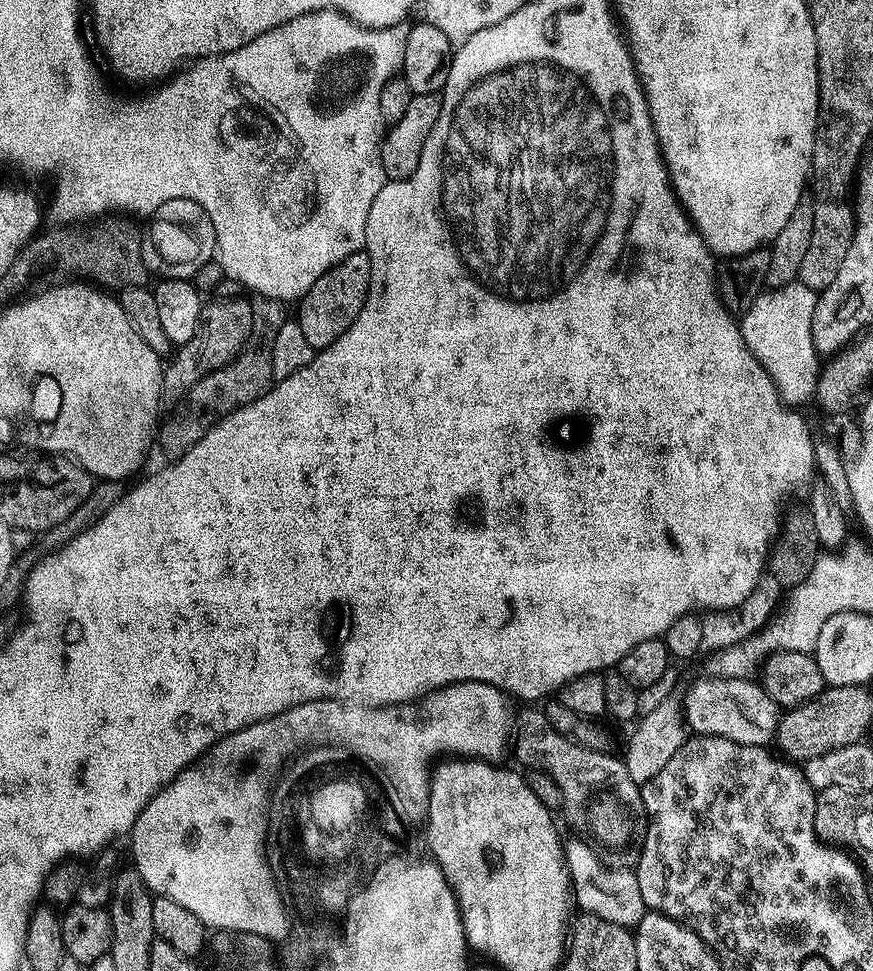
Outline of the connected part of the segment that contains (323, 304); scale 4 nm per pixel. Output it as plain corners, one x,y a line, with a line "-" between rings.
364,250
342,258
342,262
326,270
326,274
322,274
322,278
310,286
310,290
299,301
298,319
302,334
306,334
306,342
310,342
312,349
329,348
335,340
342,338
342,334
346,334
346,330
358,318
369,290
370,258

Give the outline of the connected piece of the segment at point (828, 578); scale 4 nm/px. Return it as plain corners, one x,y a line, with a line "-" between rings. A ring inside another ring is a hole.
824,554
824,568
820,568
820,576
812,572
791,589
792,596
779,605
778,611
756,635
749,637
738,645
722,649
708,660
707,671
714,676
747,677
757,671
758,665
771,652
807,652
815,653
818,634
822,634
820,620
824,620
824,612
828,608
836,608
840,604
840,564
836,564
834,554

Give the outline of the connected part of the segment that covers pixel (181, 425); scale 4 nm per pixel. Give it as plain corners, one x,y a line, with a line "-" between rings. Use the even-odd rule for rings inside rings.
253,299
252,313
254,314
254,322
252,323
252,336
245,344
244,351
240,352
226,366
222,366
218,370
203,376
184,396
184,399
169,411
172,413
168,417
166,417
167,415
163,417
158,428
158,448
160,444
161,450
168,455
167,459
169,461
181,460
219,420
226,418
231,412
236,412
242,406
246,406
268,393
269,388
274,383
272,378
272,347
274,346
274,338
278,335
278,330
284,325
286,319
284,308
285,305
278,300

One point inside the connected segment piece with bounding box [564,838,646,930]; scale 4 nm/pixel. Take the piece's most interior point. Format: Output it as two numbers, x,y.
613,894

